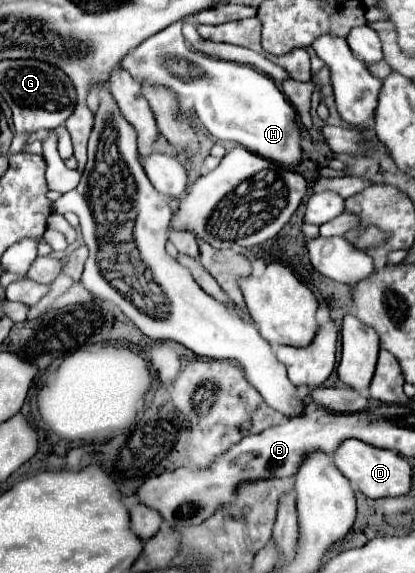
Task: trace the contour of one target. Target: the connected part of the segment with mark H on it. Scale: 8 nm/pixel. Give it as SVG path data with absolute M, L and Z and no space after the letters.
M192 18L170 24L166 30L144 40L134 52L124 56L120 62L136 80L146 80L150 84L174 88L186 88L194 102L194 110L204 128L218 140L228 140L244 146L246 150L280 164L282 168L294 170L300 164L300 126L296 120L296 110L288 104L286 96L276 88L276 84L262 72L242 66L236 62L226 62L198 54L190 50L178 30Z

